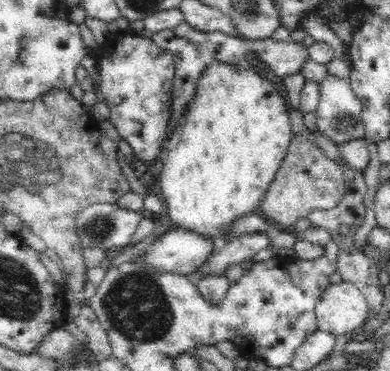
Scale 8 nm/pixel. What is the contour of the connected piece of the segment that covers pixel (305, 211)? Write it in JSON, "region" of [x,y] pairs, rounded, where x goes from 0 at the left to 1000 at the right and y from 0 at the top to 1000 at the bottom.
{"region":[[[785,342],[751,361],[733,423],[703,488],[687,504],[677,536],[662,553],[662,574],[685,590],[703,590],[733,609],[756,606],[769,590],[790,588],[800,569],[836,571],[877,542],[885,507],[882,453],[856,426],[846,426],[815,383],[800,377],[800,353]]]}

